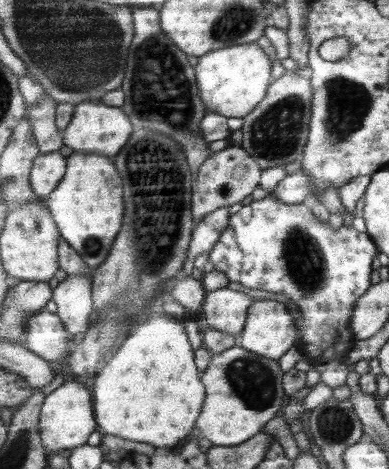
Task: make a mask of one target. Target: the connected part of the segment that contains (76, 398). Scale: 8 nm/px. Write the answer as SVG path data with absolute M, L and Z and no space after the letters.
M70 381L48 395L42 409L41 435L49 452L73 450L90 440L90 436L98 430L98 424L95 398L92 398L88 384Z

